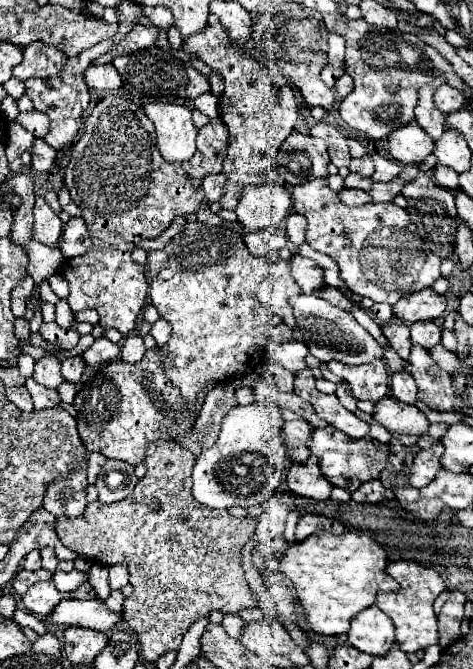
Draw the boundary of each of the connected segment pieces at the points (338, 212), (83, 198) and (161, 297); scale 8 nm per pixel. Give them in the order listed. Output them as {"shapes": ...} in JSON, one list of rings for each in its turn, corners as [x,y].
{"shapes":[[[[315,184],[315,188],[309,190],[309,196],[313,196],[317,202],[313,206],[305,204],[307,244],[313,250],[323,252],[335,260],[335,264],[339,266],[339,272],[341,272],[341,280],[353,294],[367,296],[373,302],[395,304],[405,294],[415,294],[415,292],[421,292],[423,288],[429,288],[441,276],[441,272],[439,272],[441,258],[437,258],[437,254],[433,254],[425,246],[423,238],[419,236],[419,232],[417,232],[415,224],[411,222],[409,212],[405,208],[399,208],[393,202],[371,202],[367,206],[351,208],[351,206],[345,206],[343,202],[339,202],[339,198],[329,188],[321,188],[321,186],[325,186],[325,184]]],[[[107,96],[95,104],[91,114],[85,120],[85,130],[81,140],[73,146],[69,166],[65,170],[65,186],[73,202],[83,210],[83,220],[89,226],[93,246],[89,252],[77,258],[69,258],[63,262],[61,274],[69,282],[67,302],[71,312],[77,314],[85,308],[95,308],[99,312],[101,326],[117,328],[121,334],[129,334],[135,328],[135,320],[143,310],[147,296],[147,280],[145,268],[133,264],[131,250],[143,238],[155,238],[163,230],[169,228],[173,218],[187,216],[195,212],[203,202],[201,180],[207,174],[219,174],[223,166],[223,158],[227,154],[229,134],[221,118],[213,118],[207,126],[201,128],[201,136],[197,138],[195,156],[189,162],[165,162],[161,152],[157,150],[153,122],[145,118],[145,112],[139,104],[123,98],[123,96]]],[[[187,222],[185,228],[173,240],[169,240],[163,250],[147,250],[151,280],[149,298],[159,316],[171,324],[171,340],[163,346],[157,346],[161,354],[161,366],[173,386],[181,390],[181,396],[193,404],[195,414],[199,414],[211,384],[235,382],[263,366],[271,342],[271,330],[283,322],[281,316],[271,314],[259,300],[265,274],[273,262],[275,258],[251,256],[241,234],[229,224],[205,226],[203,222]]]]}

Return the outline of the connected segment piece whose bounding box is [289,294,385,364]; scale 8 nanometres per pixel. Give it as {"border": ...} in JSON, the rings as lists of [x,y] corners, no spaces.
{"border":[[[301,294],[301,296],[293,296],[289,300],[289,304],[295,310],[295,320],[297,326],[303,334],[303,342],[307,344],[309,352],[321,360],[321,362],[329,362],[329,360],[339,360],[343,364],[367,364],[375,358],[383,358],[385,346],[379,344],[355,318],[351,312],[341,310],[329,302],[325,302],[323,298],[315,296],[315,294]]]}

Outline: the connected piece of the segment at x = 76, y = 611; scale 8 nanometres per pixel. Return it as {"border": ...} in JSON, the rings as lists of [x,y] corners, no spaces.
{"border":[[[61,600],[53,614],[47,618],[49,624],[65,624],[65,626],[85,626],[91,630],[109,632],[121,622],[121,614],[111,612],[101,600]]]}

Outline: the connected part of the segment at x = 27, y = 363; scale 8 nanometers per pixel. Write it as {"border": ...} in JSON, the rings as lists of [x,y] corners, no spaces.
{"border":[[[21,354],[19,356],[19,364],[17,364],[17,368],[19,368],[19,372],[23,374],[24,378],[31,377],[34,372],[35,360],[31,358],[31,356],[25,356],[25,354]]]}

